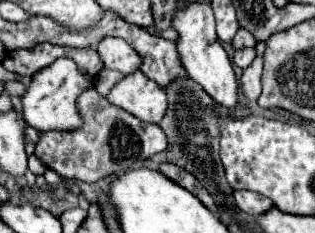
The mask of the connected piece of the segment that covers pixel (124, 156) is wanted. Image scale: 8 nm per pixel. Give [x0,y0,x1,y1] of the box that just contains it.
[36,87,166,184]

